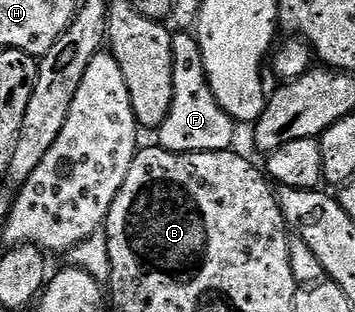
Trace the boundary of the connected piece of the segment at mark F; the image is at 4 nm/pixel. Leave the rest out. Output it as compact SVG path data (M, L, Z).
M186 30L175 31L173 37L172 106L168 118L156 130L157 147L166 152L229 152L235 147L236 122L216 102L216 94L212 94L198 37Z

